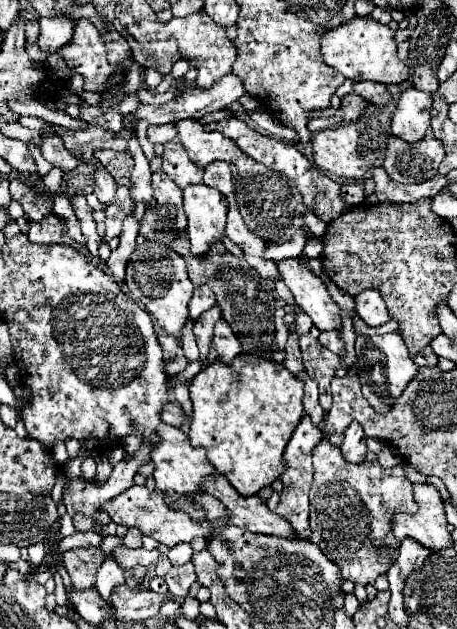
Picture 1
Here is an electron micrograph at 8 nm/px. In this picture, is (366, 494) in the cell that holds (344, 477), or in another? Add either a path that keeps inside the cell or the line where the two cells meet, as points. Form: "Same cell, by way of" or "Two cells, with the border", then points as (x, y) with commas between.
Same cell, by way of (363, 487)

